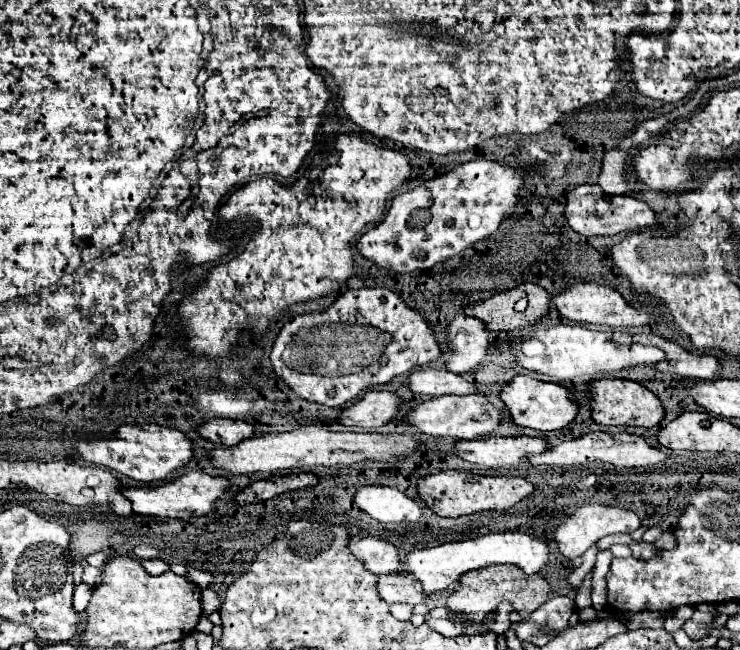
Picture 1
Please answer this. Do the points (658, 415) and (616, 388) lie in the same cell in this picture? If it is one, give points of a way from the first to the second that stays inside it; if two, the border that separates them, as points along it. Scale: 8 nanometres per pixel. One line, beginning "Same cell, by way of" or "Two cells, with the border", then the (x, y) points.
Same cell, by way of (633, 409)

